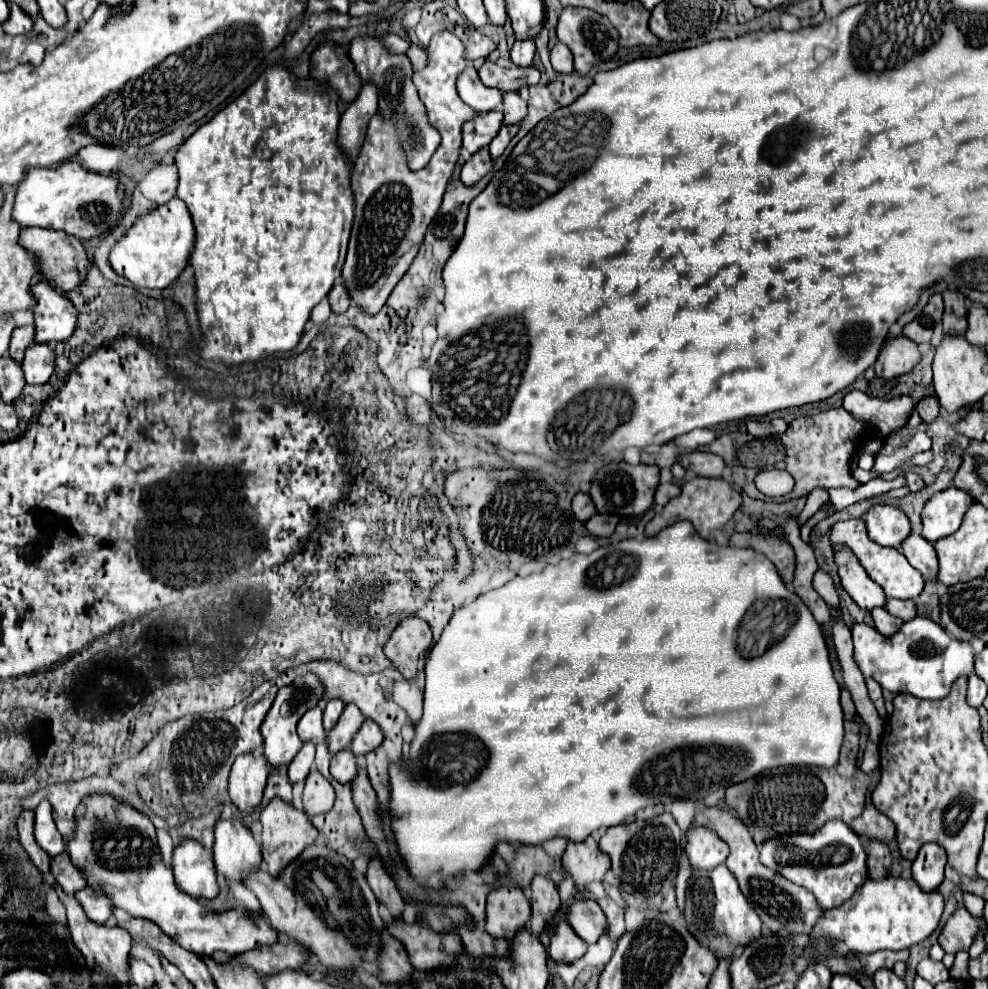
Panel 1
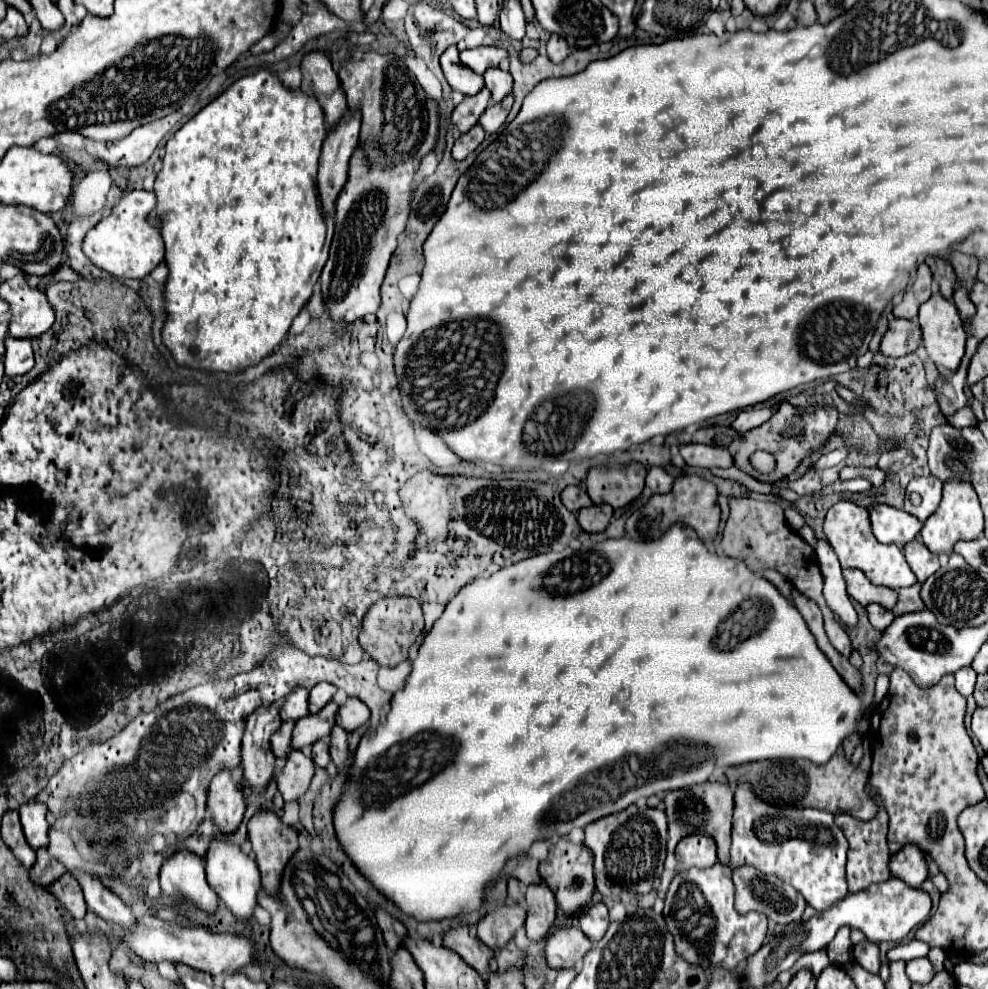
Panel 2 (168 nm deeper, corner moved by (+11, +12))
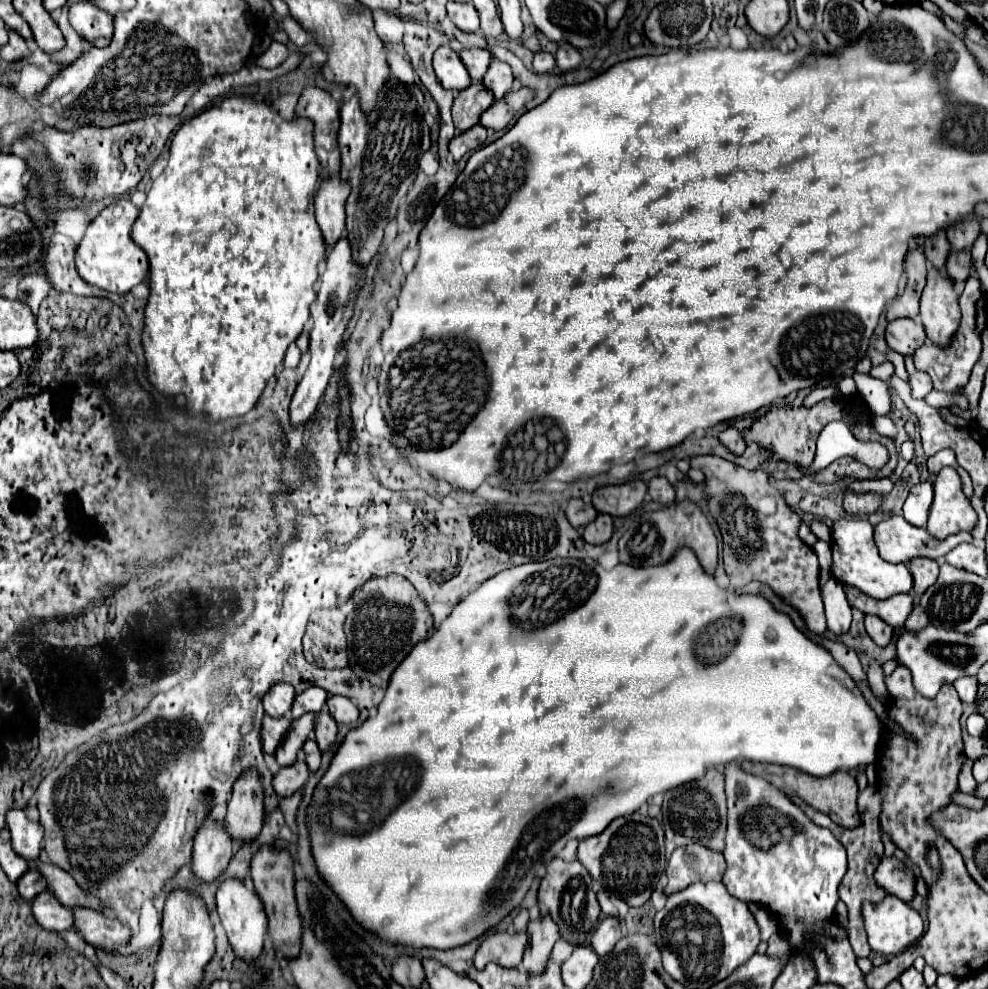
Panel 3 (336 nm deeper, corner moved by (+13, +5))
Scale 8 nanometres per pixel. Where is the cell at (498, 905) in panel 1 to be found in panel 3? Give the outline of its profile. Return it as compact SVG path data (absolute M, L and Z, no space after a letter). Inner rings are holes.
M489 931L477 953L475 967L483 969L489 961L501 967L517 967L523 959L523 951L527 947L527 933L507 933L507 931Z

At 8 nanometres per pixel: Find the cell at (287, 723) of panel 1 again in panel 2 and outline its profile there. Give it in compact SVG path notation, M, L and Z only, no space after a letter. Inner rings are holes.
M277 704L267 708L261 706L247 720L247 730L241 748L241 786L249 788L255 794L265 792L269 780L273 778L275 756L271 752L269 738L273 732L279 730L279 726L281 718Z

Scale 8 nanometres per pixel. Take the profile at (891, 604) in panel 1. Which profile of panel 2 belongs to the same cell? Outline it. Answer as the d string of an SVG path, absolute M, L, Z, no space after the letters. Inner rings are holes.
M913 584L909 588L901 588L899 590L899 602L897 606L893 608L893 614L895 616L901 616L901 614L909 614L909 612L919 612L923 610L923 602L919 598L919 584Z

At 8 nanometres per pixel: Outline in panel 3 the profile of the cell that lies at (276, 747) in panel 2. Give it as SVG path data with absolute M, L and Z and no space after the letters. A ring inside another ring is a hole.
M291 713L283 715L281 719L273 719L269 715L263 717L263 727L261 727L261 739L263 739L263 753L273 755L283 737L287 735L287 729L291 727Z

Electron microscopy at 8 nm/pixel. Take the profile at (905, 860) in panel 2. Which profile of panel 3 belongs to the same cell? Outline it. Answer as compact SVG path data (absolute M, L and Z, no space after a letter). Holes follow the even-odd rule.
M883 857L875 871L875 881L891 895L897 895L903 901L913 901L915 897L915 875L913 871L899 861L897 857Z

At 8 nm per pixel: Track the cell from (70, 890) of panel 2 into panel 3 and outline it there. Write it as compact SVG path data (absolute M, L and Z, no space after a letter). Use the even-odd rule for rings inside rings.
M45 889L33 899L33 915L37 923L49 931L67 931L73 927L73 913L65 905L59 905L59 899L51 889Z

